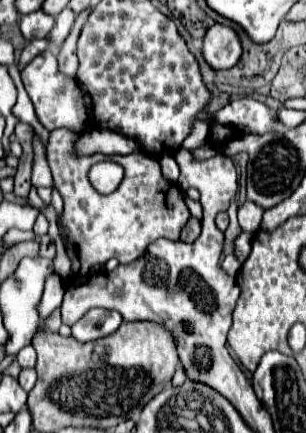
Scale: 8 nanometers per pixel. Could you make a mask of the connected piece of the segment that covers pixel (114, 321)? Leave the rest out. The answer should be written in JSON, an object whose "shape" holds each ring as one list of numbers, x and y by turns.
{"shape":[[91,308,73,328,71,336,79,342,91,342,113,334,121,326,123,318,115,310,105,308]]}

